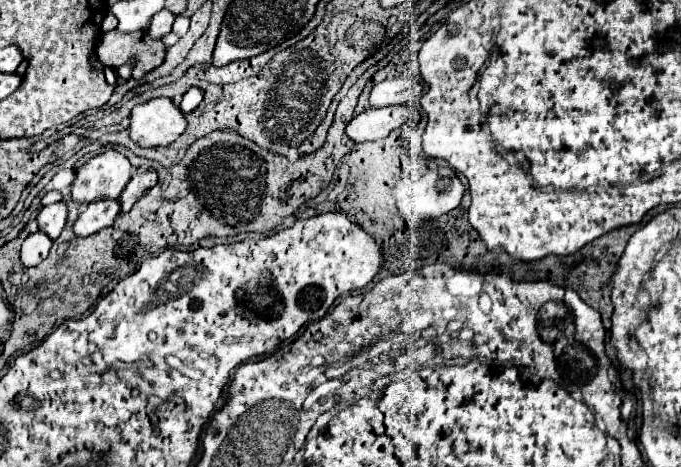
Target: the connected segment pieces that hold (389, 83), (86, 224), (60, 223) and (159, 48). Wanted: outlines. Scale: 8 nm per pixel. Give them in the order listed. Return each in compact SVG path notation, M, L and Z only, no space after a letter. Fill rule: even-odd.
M391 78L379 84L373 84L373 90L369 94L369 104L373 108L405 104L407 100L419 96L421 92L423 92L423 86L417 78Z
M103 198L103 200L89 202L87 210L83 214L79 214L79 218L75 222L75 234L91 236L91 234L111 226L119 214L121 214L119 198Z
M55 202L55 204L49 204L49 206L43 206L37 220L39 220L39 228L49 232L49 236L57 238L61 234L61 230L65 228L65 222L67 222L67 204L65 202Z
M105 32L97 44L97 54L105 67L119 68L134 59L132 77L141 79L147 70L161 64L165 58L165 46L161 40L153 40L147 32Z

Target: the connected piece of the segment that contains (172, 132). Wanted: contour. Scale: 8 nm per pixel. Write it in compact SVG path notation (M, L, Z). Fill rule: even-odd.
M151 98L131 110L129 134L139 146L169 146L187 128L187 118L171 98Z

